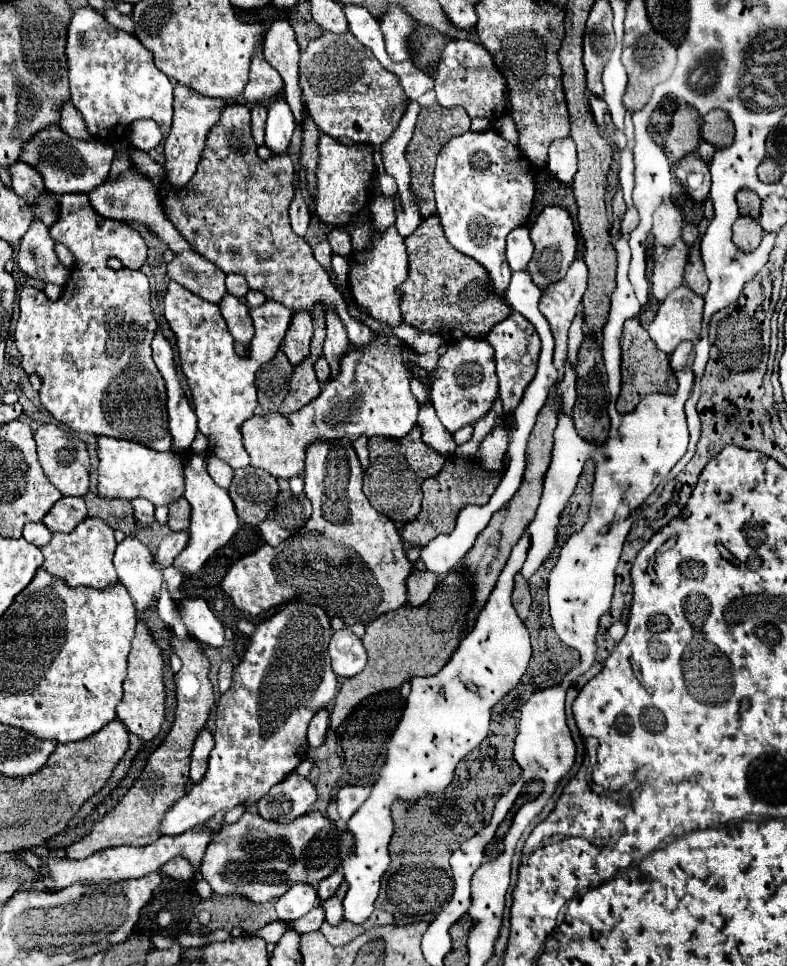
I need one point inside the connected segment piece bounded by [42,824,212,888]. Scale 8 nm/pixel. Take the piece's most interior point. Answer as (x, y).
(123, 862)

